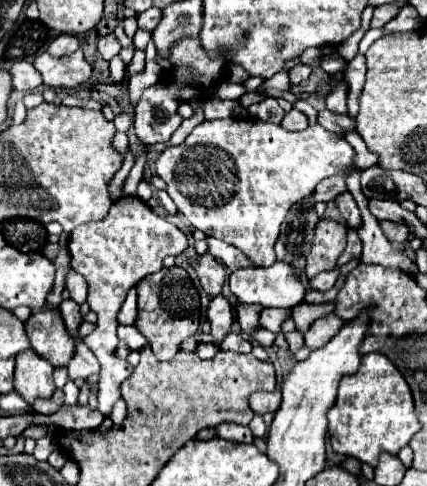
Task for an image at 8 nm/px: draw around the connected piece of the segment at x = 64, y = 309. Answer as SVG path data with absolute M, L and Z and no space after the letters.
M67 299L59 305L59 309L61 309L61 315L63 315L63 321L65 321L65 327L67 327L69 335L75 339L75 343L79 343L81 341L79 325L85 321L81 311L79 311L79 305L73 299Z

